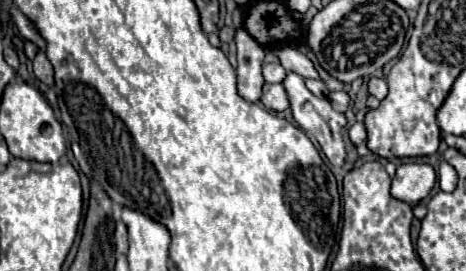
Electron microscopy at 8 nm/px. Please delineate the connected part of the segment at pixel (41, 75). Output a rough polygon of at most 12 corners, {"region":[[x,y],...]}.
{"region":[[43,51],[33,59],[39,81],[53,85],[53,67]]}

